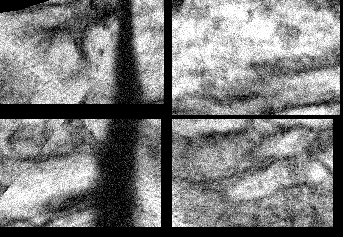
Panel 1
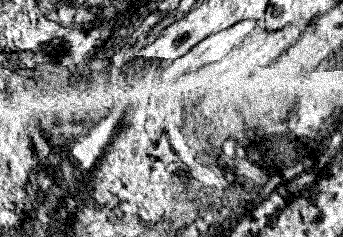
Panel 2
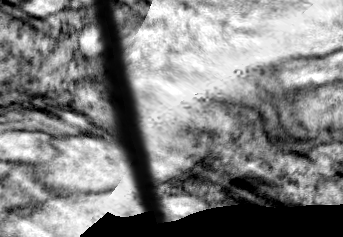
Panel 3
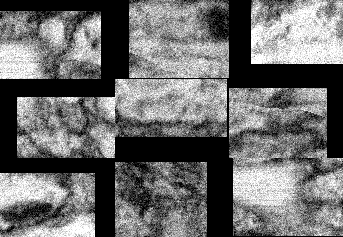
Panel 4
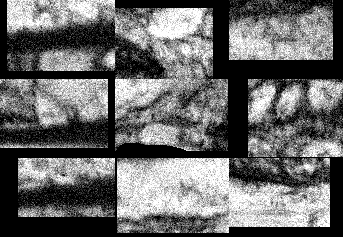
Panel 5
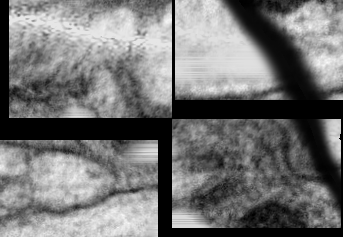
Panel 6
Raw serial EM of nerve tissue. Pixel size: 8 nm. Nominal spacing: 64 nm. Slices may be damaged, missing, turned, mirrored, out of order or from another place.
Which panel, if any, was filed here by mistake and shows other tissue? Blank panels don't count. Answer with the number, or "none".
2

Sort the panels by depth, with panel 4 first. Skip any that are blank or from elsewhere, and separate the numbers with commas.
4, 1, 5, 6, 3

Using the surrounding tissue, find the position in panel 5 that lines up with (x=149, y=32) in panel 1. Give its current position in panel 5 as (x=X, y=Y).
(x=100, y=165)

